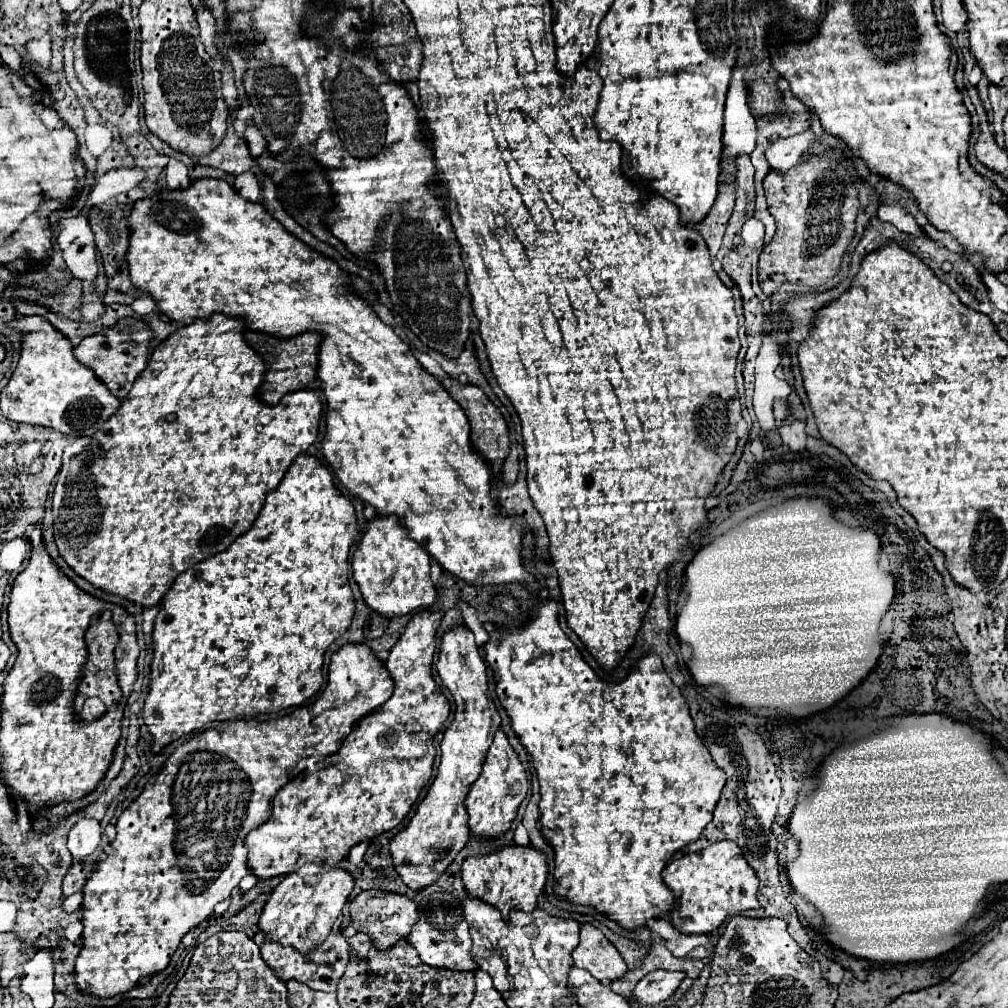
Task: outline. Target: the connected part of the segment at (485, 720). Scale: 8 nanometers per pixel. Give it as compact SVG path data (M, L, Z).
M456 627L442 637L440 659L436 669L454 697L456 703L454 721L444 731L444 739L440 743L442 759L436 779L432 781L426 797L420 801L418 811L414 813L408 827L404 827L390 841L394 867L402 881L414 891L434 885L468 843L470 829L464 799L472 783L480 777L486 753L492 745L494 733L500 727L500 715L488 693L486 663L480 657L480 651L474 643L474 635L468 627Z

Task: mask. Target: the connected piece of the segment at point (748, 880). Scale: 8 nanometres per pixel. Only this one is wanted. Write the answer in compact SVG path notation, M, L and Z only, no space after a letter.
M718 841L698 853L670 861L662 871L662 879L676 899L676 907L670 913L672 925L682 933L714 933L726 919L760 907L756 899L758 877L732 841Z

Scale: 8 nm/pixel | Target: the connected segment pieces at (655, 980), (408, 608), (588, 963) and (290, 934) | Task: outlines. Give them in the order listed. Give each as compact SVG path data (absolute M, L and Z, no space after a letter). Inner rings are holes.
M662 969L652 971L636 985L634 997L644 1005L660 1003L668 999L670 995L674 995L674 991L678 989L684 977L686 977L684 973L672 973L672 971L662 971Z
M376 515L368 521L352 557L352 575L366 605L384 617L412 613L432 605L436 599L436 587L430 579L430 555L408 537L408 531L400 525L396 515Z
M592 925L580 927L580 945L572 953L574 965L588 971L598 981L622 979L628 971L616 947Z
M302 865L296 873L286 875L272 891L258 919L258 927L272 941L280 941L300 953L312 953L330 935L352 887L352 875L340 867Z

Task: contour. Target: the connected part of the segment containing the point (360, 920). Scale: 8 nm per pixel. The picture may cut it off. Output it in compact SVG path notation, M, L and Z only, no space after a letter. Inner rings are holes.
M370 889L370 891L362 891L356 899L350 901L350 921L356 931L362 931L372 939L376 949L386 951L394 947L400 939L408 939L412 927L418 921L418 905L406 895Z

